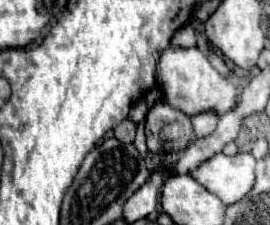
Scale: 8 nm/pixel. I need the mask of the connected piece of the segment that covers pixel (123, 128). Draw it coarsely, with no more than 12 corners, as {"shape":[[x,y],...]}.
{"shape":[[129,119],[115,127],[115,137],[123,143],[135,139],[135,125]]}

